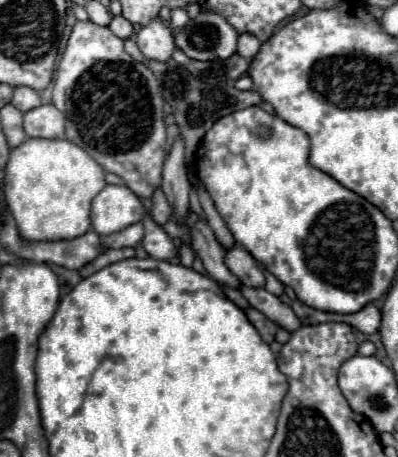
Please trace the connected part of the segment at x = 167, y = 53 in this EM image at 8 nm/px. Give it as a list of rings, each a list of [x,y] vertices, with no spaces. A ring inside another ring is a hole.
[[[161,18],[153,20],[149,26],[141,28],[137,34],[137,46],[147,60],[169,62],[175,52],[175,38]]]

